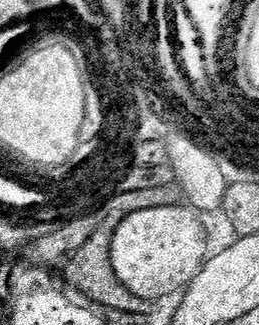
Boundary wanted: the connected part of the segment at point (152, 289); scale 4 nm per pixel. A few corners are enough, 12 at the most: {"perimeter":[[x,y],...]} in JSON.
{"perimeter":[[189,205],[131,213],[109,250],[150,301],[184,292],[211,251]]}

